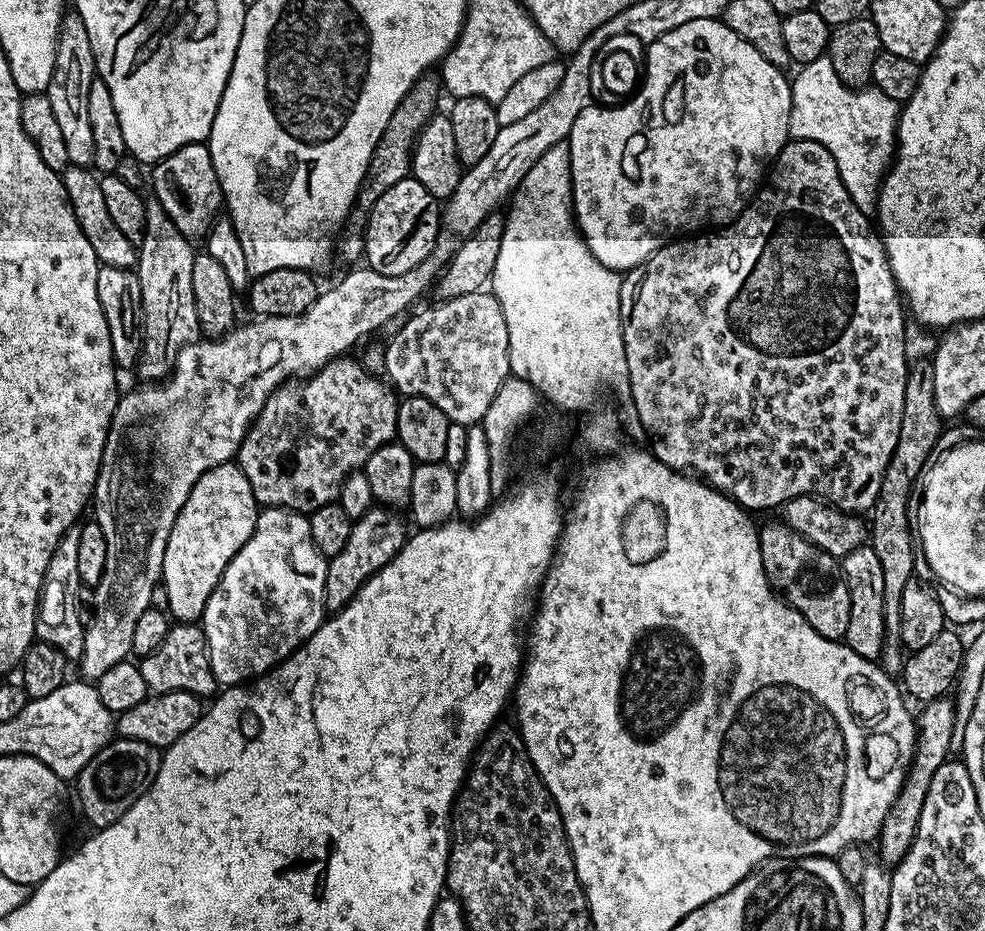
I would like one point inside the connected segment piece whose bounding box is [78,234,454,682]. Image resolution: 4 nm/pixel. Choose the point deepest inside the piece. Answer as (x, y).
(161, 440)

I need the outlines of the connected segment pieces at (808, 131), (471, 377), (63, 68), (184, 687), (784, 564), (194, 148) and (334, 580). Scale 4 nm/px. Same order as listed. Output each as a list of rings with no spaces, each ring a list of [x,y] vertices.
[[[827,54],[814,58],[814,62],[803,65],[795,77],[791,77],[792,105],[790,106],[789,137],[793,140],[809,140],[818,142],[830,150],[834,162],[838,162],[838,174],[842,174],[842,182],[854,198],[854,206],[865,214],[876,211],[876,199],[880,193],[880,183],[891,165],[896,150],[896,124],[900,121],[901,105],[892,101],[873,86],[850,88],[841,82],[838,74],[834,74],[834,66]]]
[[[488,290],[433,305],[417,316],[409,315],[396,337],[387,341],[387,379],[401,397],[421,396],[434,402],[451,423],[479,425],[486,410],[490,410],[490,402],[494,402],[494,394],[498,394],[510,375],[506,314],[502,314],[498,298]]]
[[[75,10],[65,11],[60,17],[54,70],[50,74],[46,95],[50,98],[54,119],[58,121],[62,133],[68,163],[78,168],[88,168],[94,158],[94,130],[90,126],[90,86],[95,79],[96,63],[94,50],[90,46],[90,34],[86,34],[86,26],[82,26],[82,18]]]
[[[173,623],[166,638],[162,638],[162,646],[158,646],[154,654],[143,657],[139,661],[139,666],[149,693],[189,692],[201,698],[212,698],[217,695],[218,685],[210,666],[206,634],[199,623]]]
[[[783,522],[768,524],[765,528],[761,527],[759,533],[762,566],[769,584],[792,607],[799,610],[802,618],[806,618],[806,622],[810,622],[810,626],[814,626],[814,630],[818,630],[822,638],[843,641],[846,626],[850,626],[850,590],[848,589],[848,577],[842,574],[841,561],[826,550],[814,546],[806,538],[802,538]]]
[[[207,143],[187,144],[174,150],[174,154],[151,165],[150,172],[155,203],[160,204],[166,214],[170,214],[170,222],[178,226],[187,240],[203,241],[212,231],[212,225],[221,215],[224,204],[218,174],[214,174],[214,158],[210,158]]]
[[[373,506],[354,521],[350,538],[346,538],[346,546],[342,546],[342,550],[338,550],[338,554],[334,554],[328,560],[324,606],[329,613],[342,611],[366,581],[374,574],[378,574],[378,570],[382,570],[386,562],[393,560],[398,550],[402,550],[404,541],[410,535],[410,528],[406,520],[404,525],[400,515],[399,511],[391,507]]]

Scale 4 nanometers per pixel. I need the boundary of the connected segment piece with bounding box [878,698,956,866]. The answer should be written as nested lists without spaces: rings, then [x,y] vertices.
[[[941,698],[927,701],[921,708],[924,709],[915,717],[918,731],[912,765],[908,768],[908,776],[904,780],[898,798],[894,798],[894,806],[890,806],[878,837],[879,859],[888,866],[899,864],[906,850],[910,850],[914,842],[914,834],[918,830],[918,818],[922,816],[922,802],[926,802],[926,790],[930,790],[930,782],[938,766],[942,766],[950,756],[950,734],[954,734],[955,703],[951,699]]]

